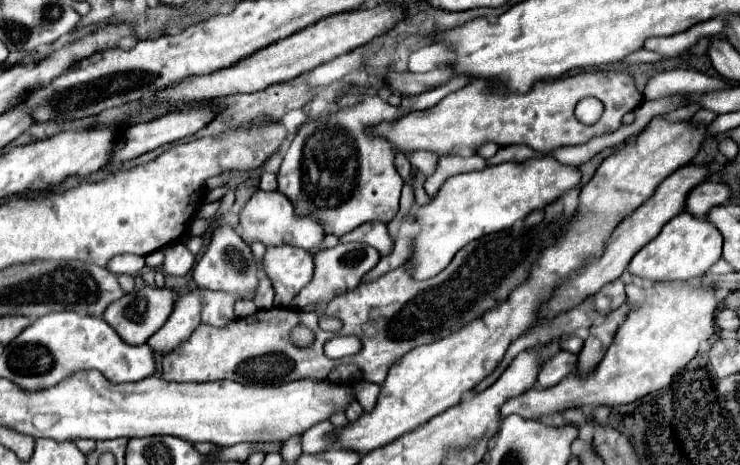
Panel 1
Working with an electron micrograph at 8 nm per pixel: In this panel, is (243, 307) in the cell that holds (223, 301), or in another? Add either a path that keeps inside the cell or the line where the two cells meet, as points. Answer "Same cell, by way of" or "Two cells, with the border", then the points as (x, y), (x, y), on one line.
Two cells, with the border (237, 317), (235, 315), (235, 305), (240, 298)

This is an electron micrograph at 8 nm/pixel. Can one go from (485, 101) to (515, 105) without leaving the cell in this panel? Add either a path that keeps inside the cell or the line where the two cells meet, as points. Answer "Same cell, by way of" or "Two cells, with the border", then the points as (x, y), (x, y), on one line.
Same cell, by way of (502, 105)

